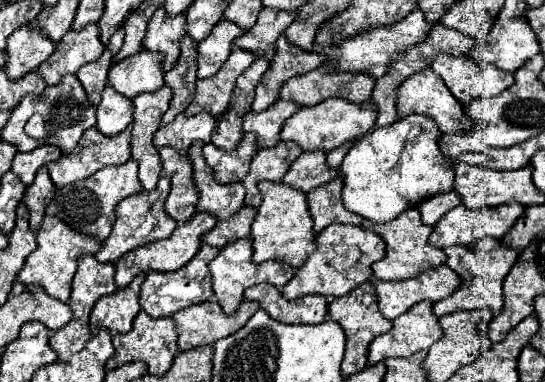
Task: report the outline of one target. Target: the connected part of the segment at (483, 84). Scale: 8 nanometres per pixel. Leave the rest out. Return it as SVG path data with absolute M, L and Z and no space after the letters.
M438 54L432 70L442 76L452 96L462 104L472 98L492 98L514 84L512 72L500 72L492 64L480 64L468 56Z

